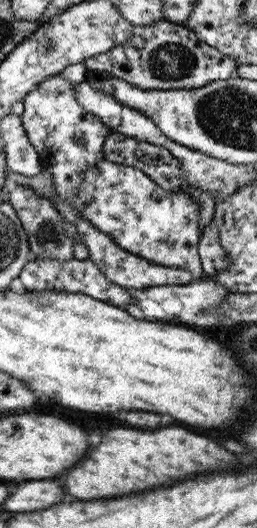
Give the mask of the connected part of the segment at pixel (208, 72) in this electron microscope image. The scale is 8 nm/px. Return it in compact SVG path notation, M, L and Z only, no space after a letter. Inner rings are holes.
M167 19L154 21L147 25L134 26L133 35L107 51L82 61L91 72L109 72L119 79L124 79L131 85L150 90L178 90L203 87L212 81L224 80L235 75L236 59L228 58L214 47L203 43L185 23L173 23Z

